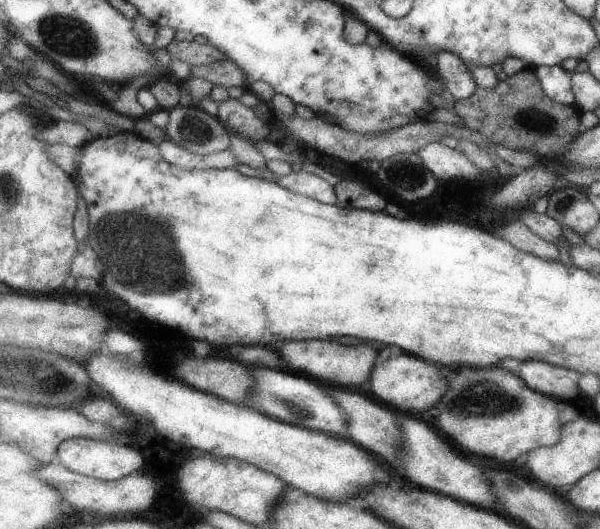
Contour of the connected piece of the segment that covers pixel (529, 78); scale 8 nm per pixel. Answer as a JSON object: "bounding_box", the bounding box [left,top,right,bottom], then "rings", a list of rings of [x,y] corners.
{"bounding_box":[453,67,582,156],"rings":[[[527,67],[499,80],[493,87],[476,87],[470,96],[455,100],[453,109],[466,127],[481,132],[489,141],[504,145],[506,148],[541,152],[544,156],[561,155],[573,138],[582,131],[576,112],[579,110],[577,106],[561,105],[550,100],[543,94],[535,72]]]}

